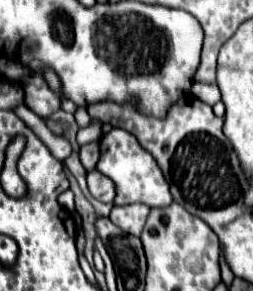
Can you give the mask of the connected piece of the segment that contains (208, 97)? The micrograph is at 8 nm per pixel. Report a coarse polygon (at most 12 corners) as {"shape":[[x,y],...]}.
{"shape":[[195,83],[193,95],[207,105],[221,99],[213,83]]}

